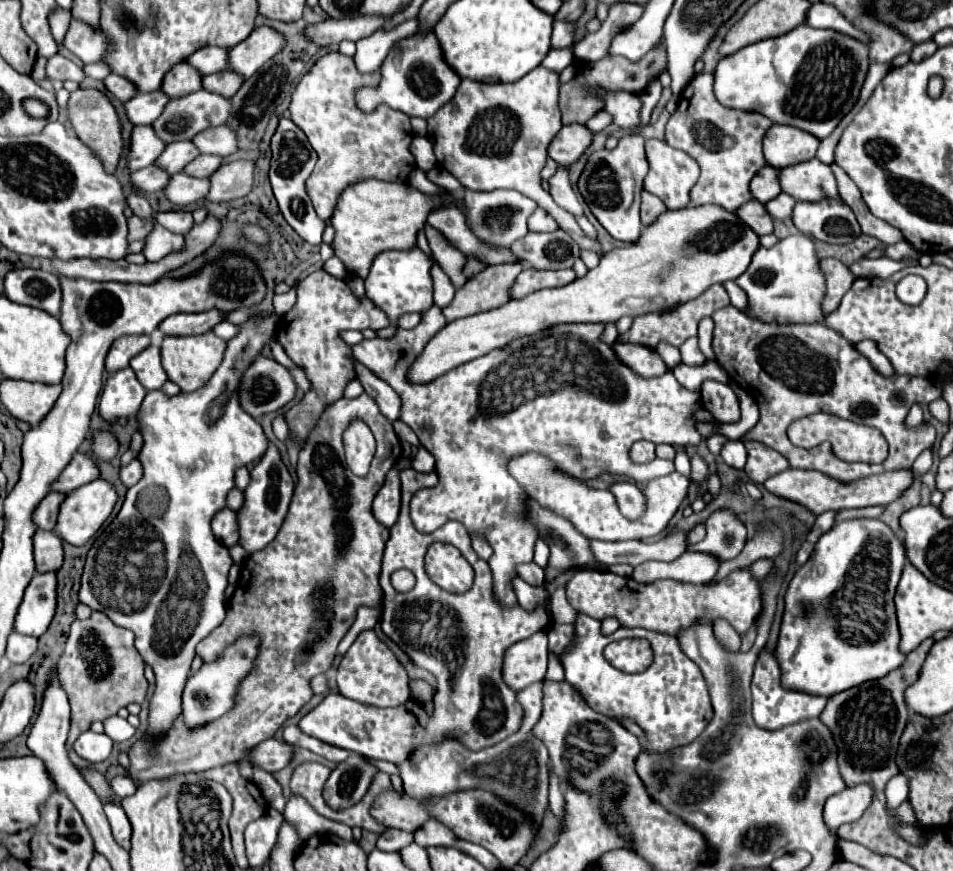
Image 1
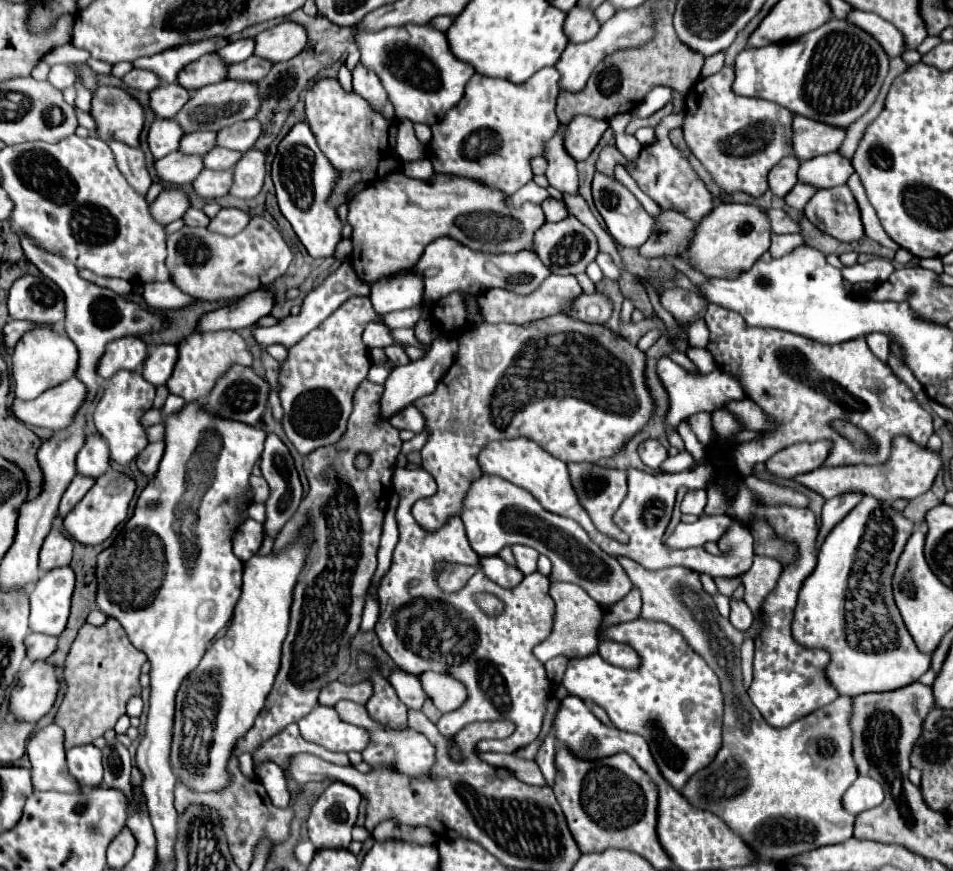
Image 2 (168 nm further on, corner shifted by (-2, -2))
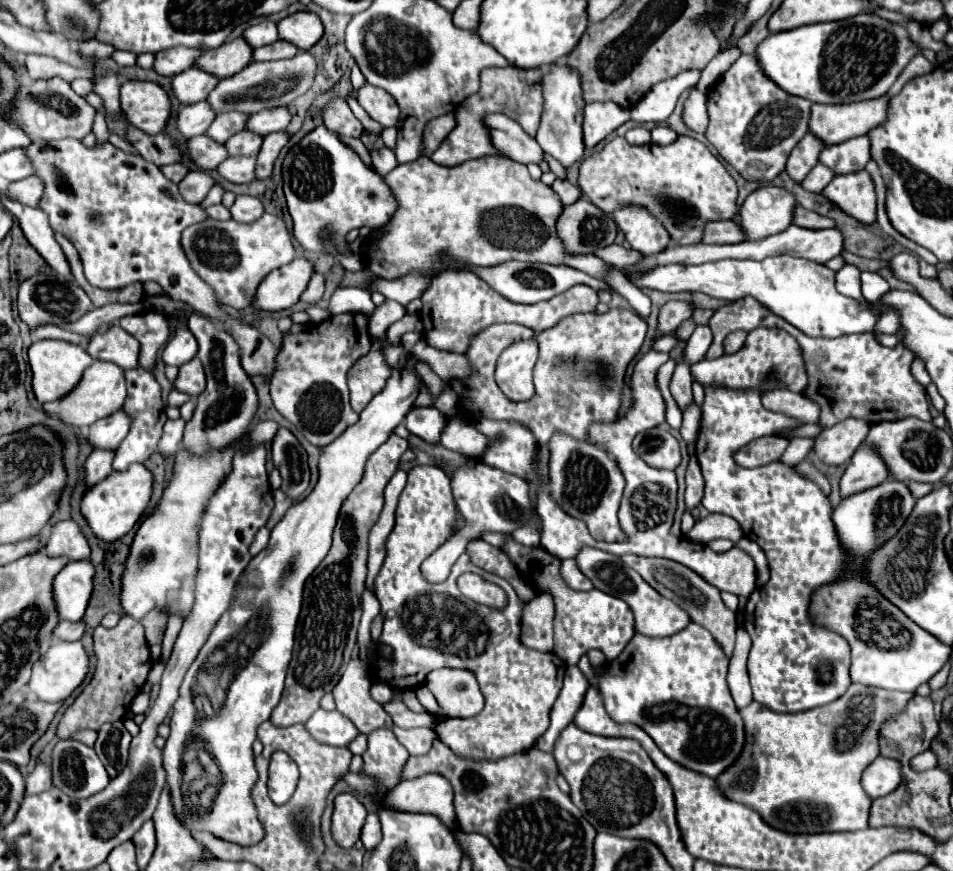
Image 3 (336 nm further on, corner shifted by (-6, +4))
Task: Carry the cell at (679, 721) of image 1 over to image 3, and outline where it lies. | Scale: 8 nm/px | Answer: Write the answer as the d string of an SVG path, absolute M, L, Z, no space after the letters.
M690 623L682 633L672 637L646 637L636 633L622 655L606 667L608 673L600 677L598 687L604 697L606 711L616 723L628 721L640 725L672 761L702 775L718 777L724 769L728 769L728 765L736 763L746 741L744 721L726 685L728 659L708 629L698 623Z

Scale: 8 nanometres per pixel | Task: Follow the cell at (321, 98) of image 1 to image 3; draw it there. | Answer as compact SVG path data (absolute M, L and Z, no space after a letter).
M332 99L332 103L324 109L324 125L330 133L340 137L360 137L362 123L354 117L348 103L344 99Z

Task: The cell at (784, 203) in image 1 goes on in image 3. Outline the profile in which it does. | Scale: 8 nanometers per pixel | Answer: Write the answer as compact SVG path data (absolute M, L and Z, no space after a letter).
M816 165L810 173L808 173L808 177L802 181L802 185L804 185L804 189L806 191L810 191L810 193L820 193L832 179L834 179L834 175L836 173L832 173L832 169L828 169L826 165Z

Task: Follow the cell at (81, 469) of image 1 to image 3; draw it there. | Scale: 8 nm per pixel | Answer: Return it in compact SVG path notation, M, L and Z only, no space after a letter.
M116 411L94 425L88 427L88 439L102 449L116 449L122 439L128 435L130 429L130 415L124 411Z

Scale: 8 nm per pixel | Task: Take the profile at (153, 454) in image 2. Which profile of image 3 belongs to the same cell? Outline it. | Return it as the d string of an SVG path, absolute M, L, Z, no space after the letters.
M168 419L164 425L164 435L160 439L158 451L162 455L178 451L182 447L182 431L184 431L184 419L174 419L174 421Z

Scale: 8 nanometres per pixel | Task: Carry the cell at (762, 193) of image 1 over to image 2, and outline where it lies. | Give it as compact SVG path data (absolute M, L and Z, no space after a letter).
M784 157L770 173L768 173L768 189L776 197L784 197L796 185L796 171L800 161L792 157Z

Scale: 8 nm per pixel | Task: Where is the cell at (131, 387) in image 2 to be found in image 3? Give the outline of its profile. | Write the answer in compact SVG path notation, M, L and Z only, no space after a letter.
M140 367L130 369L130 371L126 371L126 383L128 383L128 397L126 397L126 403L122 409L132 415L132 427L130 427L130 433L126 435L126 439L116 449L114 471L124 471L124 469L128 469L130 463L146 461L156 451L162 427L168 419L164 413L164 403L160 399L160 385L152 373L146 373Z

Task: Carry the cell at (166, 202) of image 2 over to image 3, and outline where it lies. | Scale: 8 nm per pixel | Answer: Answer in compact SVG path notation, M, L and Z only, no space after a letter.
M190 171L180 183L180 193L186 201L192 203L202 203L204 197L208 195L208 191L214 187L214 179L206 173L206 171Z

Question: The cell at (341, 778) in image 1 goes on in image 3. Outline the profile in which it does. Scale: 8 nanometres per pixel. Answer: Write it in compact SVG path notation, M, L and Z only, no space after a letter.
M342 793L336 797L332 815L332 837L340 847L352 849L356 845L364 821L366 809L360 801L356 801L350 793Z

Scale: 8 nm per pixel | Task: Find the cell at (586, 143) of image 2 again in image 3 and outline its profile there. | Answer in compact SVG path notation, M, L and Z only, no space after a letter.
M590 103L584 109L584 143L592 149L606 135L616 131L620 125L630 121L630 111L612 103Z

